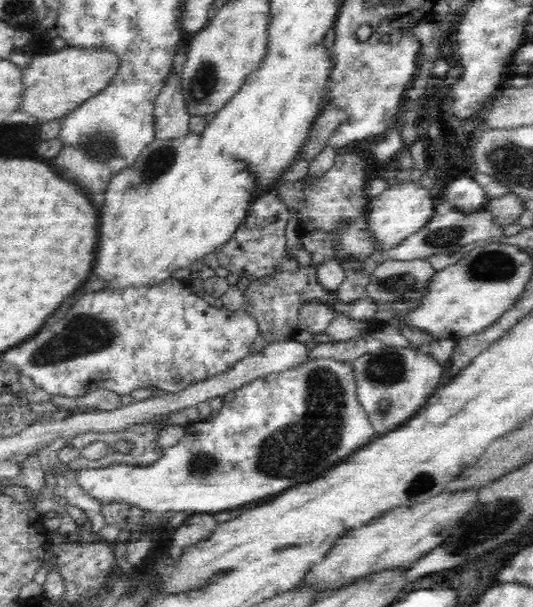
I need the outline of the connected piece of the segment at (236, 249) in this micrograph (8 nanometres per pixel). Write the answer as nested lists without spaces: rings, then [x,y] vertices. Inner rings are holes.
[[[272,193],[250,202],[246,215],[229,240],[213,251],[219,266],[226,267],[230,273],[246,275],[248,278],[270,272],[286,247],[288,218],[287,209]]]

